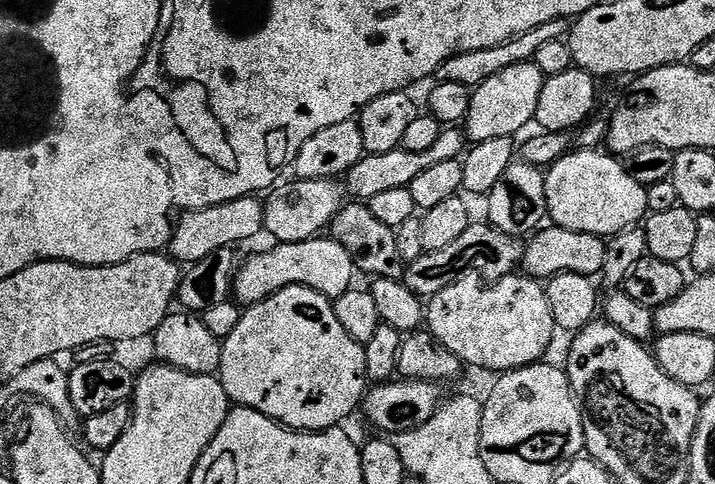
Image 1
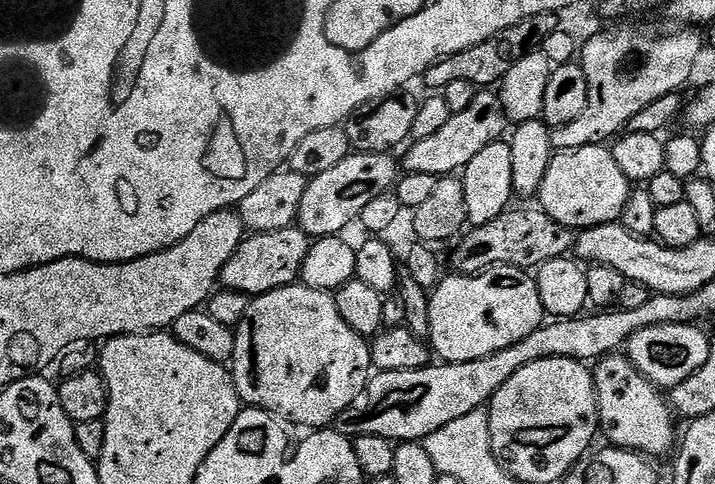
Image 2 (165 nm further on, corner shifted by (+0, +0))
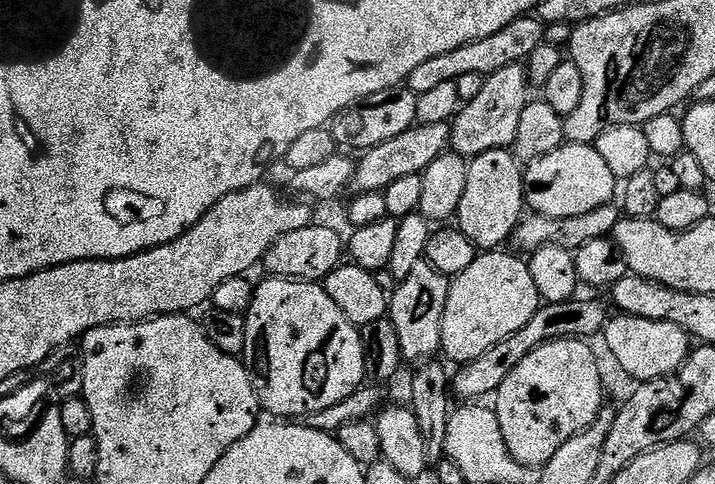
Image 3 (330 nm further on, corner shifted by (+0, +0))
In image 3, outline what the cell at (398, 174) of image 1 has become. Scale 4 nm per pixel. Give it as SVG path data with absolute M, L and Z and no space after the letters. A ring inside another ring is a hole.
M524 64L505 66L503 70L487 77L478 98L465 103L456 113L456 119L451 121L451 151L471 158L486 154L490 150L511 149L518 138L518 121L522 119L522 110L526 110L530 102L528 91L528 69Z

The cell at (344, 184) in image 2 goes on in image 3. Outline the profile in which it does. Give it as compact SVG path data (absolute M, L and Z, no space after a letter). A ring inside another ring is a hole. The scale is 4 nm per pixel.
M425 124L406 130L406 134L398 134L398 138L390 138L390 142L382 142L382 146L369 148L356 160L351 191L356 194L383 192L390 186L390 182L398 182L398 178L423 174L434 158L449 151L451 139L452 129L448 124Z

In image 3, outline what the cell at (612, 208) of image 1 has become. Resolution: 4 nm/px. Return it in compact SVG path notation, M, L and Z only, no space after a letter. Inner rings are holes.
M565 144L558 150L546 154L542 158L531 161L523 169L524 198L527 207L537 216L550 218L574 218L574 214L586 214L598 206L613 203L618 192L618 181L614 174L610 174L610 166L602 159L602 154L591 144Z

